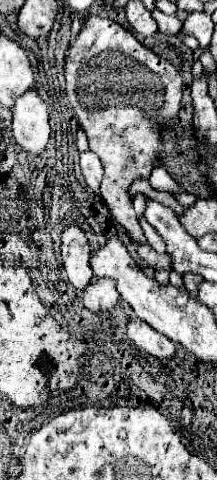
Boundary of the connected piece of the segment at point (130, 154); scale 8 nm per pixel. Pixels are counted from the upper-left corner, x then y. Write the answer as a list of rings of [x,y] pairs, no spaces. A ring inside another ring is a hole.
[[[89,16],[83,30],[69,46],[65,60],[67,96],[81,128],[89,138],[89,148],[101,158],[105,176],[101,198],[115,222],[119,222],[137,244],[147,244],[133,208],[129,186],[139,178],[149,178],[155,168],[153,156],[161,150],[161,132],[177,120],[181,110],[183,80],[179,70],[165,58],[145,48],[121,24]]]

